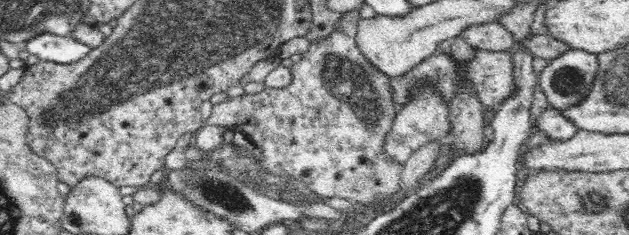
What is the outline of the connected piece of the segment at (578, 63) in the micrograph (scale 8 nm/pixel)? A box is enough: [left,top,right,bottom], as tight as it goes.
[539,48,599,110]

